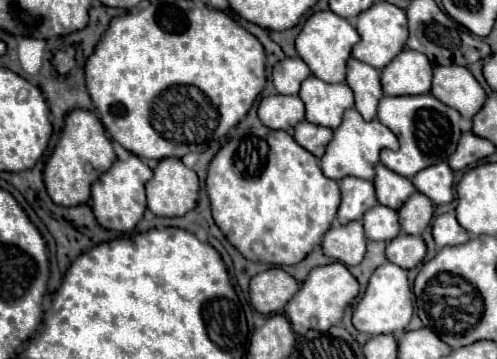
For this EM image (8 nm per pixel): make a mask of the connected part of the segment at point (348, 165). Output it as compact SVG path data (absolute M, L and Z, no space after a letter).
M349 108L345 112L343 124L335 130L331 142L327 144L327 150L321 158L321 170L331 180L341 180L345 176L357 176L363 180L373 180L373 176L375 176L373 166L379 162L379 152L383 148L389 148L389 150L399 148L395 134L387 126L383 126L377 118L371 122L365 122L355 108Z

